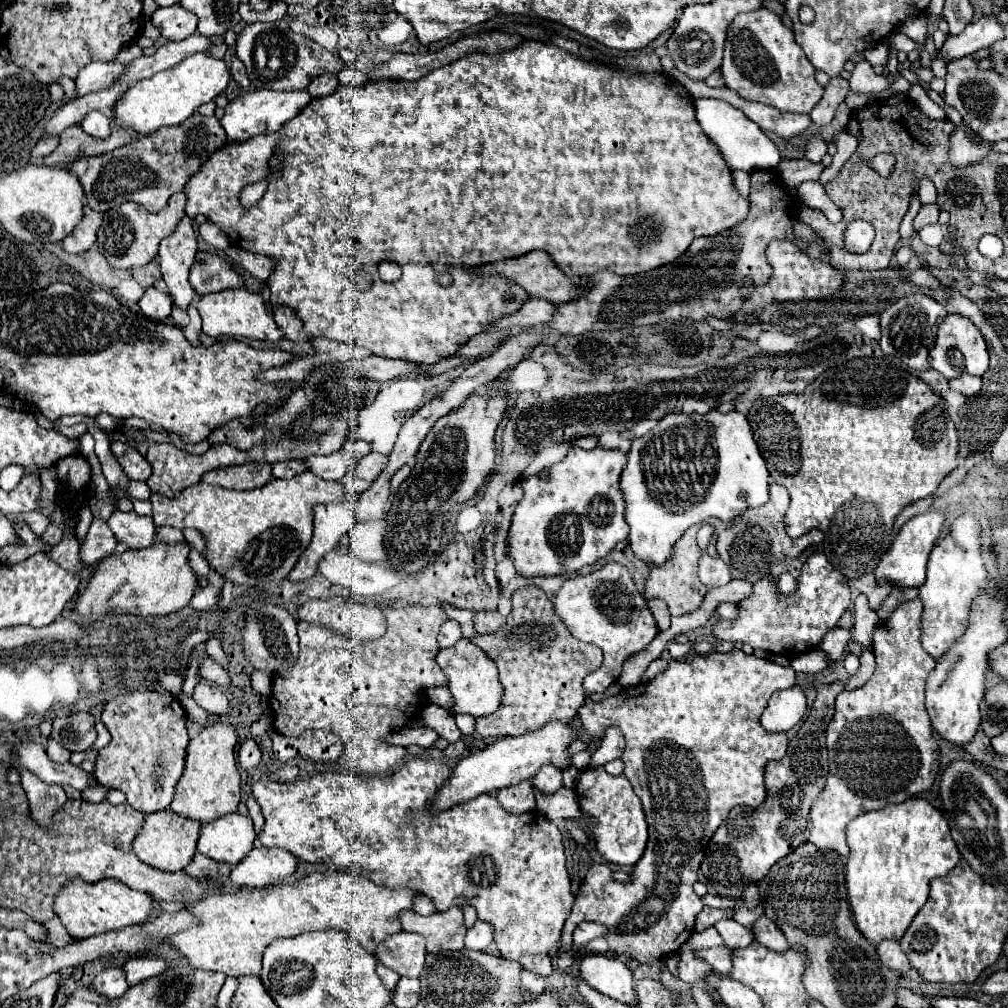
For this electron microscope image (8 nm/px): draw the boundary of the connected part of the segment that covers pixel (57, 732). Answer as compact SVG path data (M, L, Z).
M77 711L65 717L53 719L53 731L51 737L63 745L65 749L73 751L87 751L93 741L97 739L97 731L93 727L93 717L89 713Z

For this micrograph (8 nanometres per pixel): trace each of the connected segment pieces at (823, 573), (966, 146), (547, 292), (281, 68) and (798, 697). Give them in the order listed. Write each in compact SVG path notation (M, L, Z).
M811 555L797 579L797 589L783 595L765 577L753 585L753 593L739 601L739 619L719 619L713 627L713 635L721 641L747 643L753 649L763 649L783 657L797 657L823 643L829 629L837 627L841 615L851 603L851 589L843 581L843 575L831 567L825 555Z
M967 123L955 127L949 135L949 161L953 167L967 167L973 163L981 163L993 151L993 143L975 135Z
M531 251L531 253L527 253L523 257L517 257L517 259L505 259L505 261L481 265L481 267L467 267L467 271L473 273L473 275L479 275L479 277L503 275L503 277L515 281L519 287L523 287L523 291L527 291L529 297L541 297L541 299L547 299L553 305L561 305L561 303L567 303L569 299L575 299L579 295L577 287L587 285L585 277L581 281L573 281L567 275L563 275L545 251Z
M253 23L243 29L243 33L237 37L237 57L245 63L249 79L255 89L277 89L277 91L291 91L291 89L305 89L307 83L325 73L325 71L341 71L343 65L339 65L337 57L315 43L313 39L293 33L285 25L277 23Z
M795 683L771 695L761 715L761 725L767 731L789 731L803 719L805 709L807 709L807 697L801 685Z

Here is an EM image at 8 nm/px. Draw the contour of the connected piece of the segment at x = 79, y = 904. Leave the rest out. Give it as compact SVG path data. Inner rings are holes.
M75 879L67 883L61 889L61 893L55 897L55 913L63 921L69 935L81 941L107 931L119 931L127 925L145 923L153 913L153 899L151 895L129 889L125 883L115 879L97 881L97 883L83 883L81 879Z

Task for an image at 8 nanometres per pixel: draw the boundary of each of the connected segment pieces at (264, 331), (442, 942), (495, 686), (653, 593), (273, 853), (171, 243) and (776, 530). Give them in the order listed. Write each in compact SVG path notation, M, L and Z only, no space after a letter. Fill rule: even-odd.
M225 289L219 293L209 293L203 295L197 303L197 309L203 319L203 333L217 339L221 335L241 335L247 339L269 339L269 341L279 341L283 339L281 327L275 323L273 315L267 311L263 297L253 295L247 289Z
M451 907L449 911L439 911L427 917L415 911L403 911L399 917L405 931L421 933L427 939L429 953L459 951L465 945L467 927L463 923L463 911L459 907Z
M459 639L449 649L441 649L437 655L437 663L449 679L449 691L453 693L453 713L470 714L474 717L487 716L494 713L503 697L503 685L497 679L495 661L477 645L471 645L469 639Z
M689 527L683 533L679 543L675 543L675 547L671 551L671 559L667 559L667 563L663 563L663 567L651 567L651 573L649 573L649 579L645 585L645 599L653 599L653 597L663 599L669 605L671 615L683 615L683 613L697 609L701 605L701 599L705 597L705 585L697 577L699 559L701 559L701 549L697 547L697 539L695 539L697 529L699 527ZM677 597L681 597L685 603L677 603Z
M253 849L231 869L231 881L237 887L267 887L281 885L291 879L297 859L285 849Z
M185 215L175 233L165 237L159 245L159 259L161 259L161 275L167 283L169 295L173 303L187 311L193 297L197 295L189 283L189 269L193 265L197 253L197 237L191 227L191 219Z
M773 483L769 491L771 499L765 505L749 509L727 523L721 519L713 519L713 525L717 527L717 551L721 553L721 559L729 565L733 579L745 579L749 583L755 583L769 573L771 561L777 561L783 555L799 557L807 547L817 545L823 539L823 533L819 529L813 529L815 531L813 539L801 539L801 541L797 539L797 543L793 543L793 539L789 539L783 529L783 515L789 505L789 493L783 485L777 483Z

